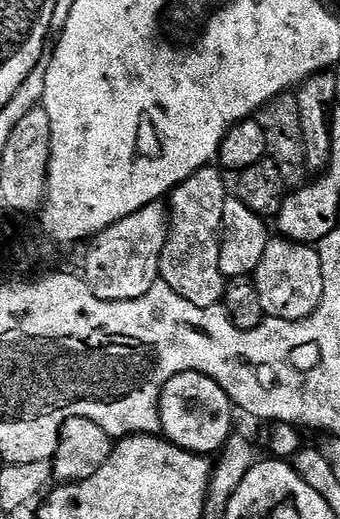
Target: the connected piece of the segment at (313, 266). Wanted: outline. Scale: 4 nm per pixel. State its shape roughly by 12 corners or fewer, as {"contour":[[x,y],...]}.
{"contour":[[269,240],[254,274],[265,318],[301,321],[322,303],[319,252]]}

